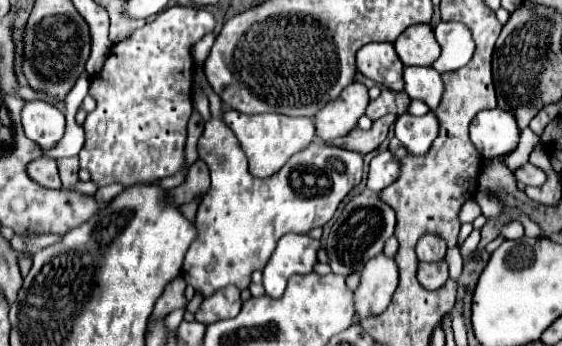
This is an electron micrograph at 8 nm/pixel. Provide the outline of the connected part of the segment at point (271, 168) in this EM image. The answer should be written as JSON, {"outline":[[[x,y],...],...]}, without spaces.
{"outline":[[[226,110],[222,120],[240,140],[240,146],[248,158],[248,170],[256,178],[276,174],[290,156],[304,150],[314,140],[314,122],[304,116],[292,118],[282,114],[244,114],[238,110]]]}

